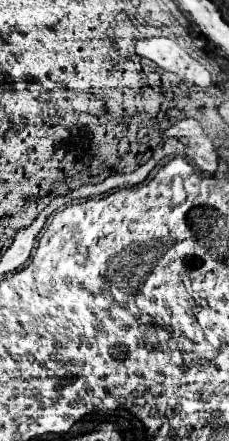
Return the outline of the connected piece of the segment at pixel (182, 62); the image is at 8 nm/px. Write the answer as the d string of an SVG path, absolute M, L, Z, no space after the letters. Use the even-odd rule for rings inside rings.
M146 37L134 41L136 55L154 61L160 69L172 71L184 81L196 83L198 87L208 87L212 77L204 65L200 65L194 57L190 57L176 41L168 37Z

